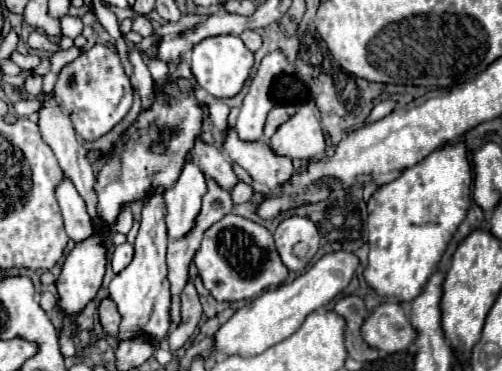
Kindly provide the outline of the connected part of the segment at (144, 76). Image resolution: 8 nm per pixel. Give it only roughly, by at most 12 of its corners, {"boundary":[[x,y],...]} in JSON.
{"boundary":[[128,49],[142,109],[152,105],[152,77],[138,49]]}

